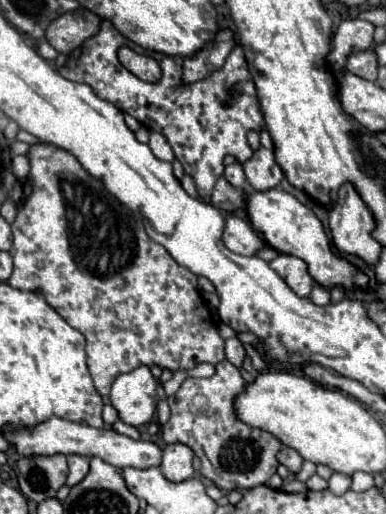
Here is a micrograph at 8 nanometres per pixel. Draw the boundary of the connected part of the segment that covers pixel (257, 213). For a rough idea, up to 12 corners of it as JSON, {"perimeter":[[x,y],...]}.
{"perimeter":[[247,193],[269,247],[307,261],[319,285],[367,287],[331,251],[321,221],[291,193]]}

